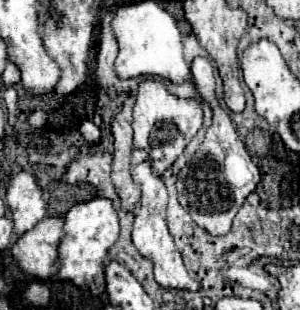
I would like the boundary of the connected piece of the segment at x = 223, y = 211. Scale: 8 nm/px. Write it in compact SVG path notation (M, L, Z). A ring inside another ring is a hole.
M196 57L192 61L192 79L202 95L204 101L210 103L214 111L214 121L210 129L206 131L206 137L200 145L200 149L194 153L194 157L184 165L184 169L178 173L178 201L186 209L190 217L204 227L210 235L226 235L232 227L232 219L246 201L246 197L256 189L260 183L260 169L252 161L250 153L246 151L244 141L238 137L238 131L230 119L230 115L220 107L214 87L214 71L206 57Z

